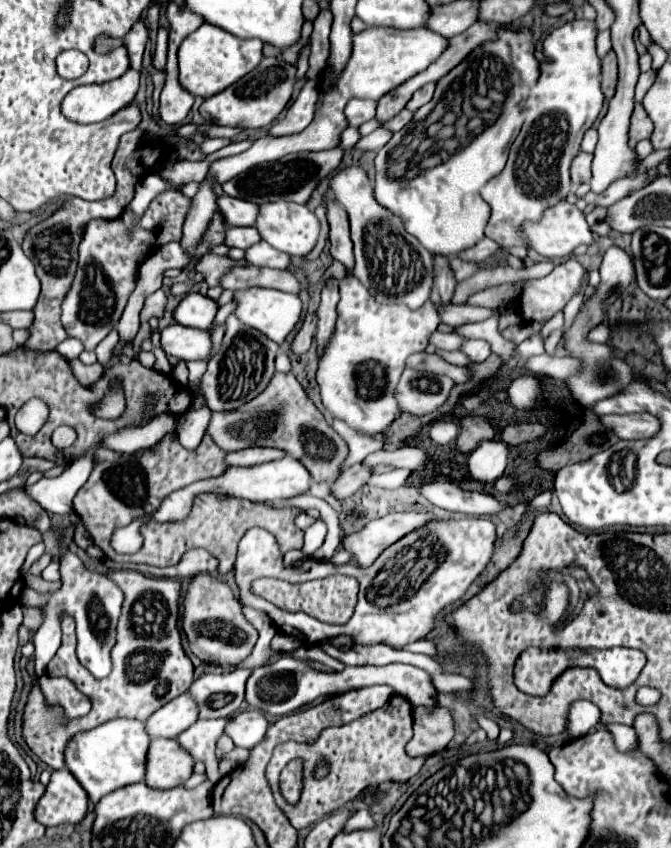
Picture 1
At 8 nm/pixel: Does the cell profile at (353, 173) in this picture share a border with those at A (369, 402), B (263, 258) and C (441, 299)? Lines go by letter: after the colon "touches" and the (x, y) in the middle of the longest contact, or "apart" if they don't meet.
A: touches (385, 303)
B: apart
C: touches (433, 278)

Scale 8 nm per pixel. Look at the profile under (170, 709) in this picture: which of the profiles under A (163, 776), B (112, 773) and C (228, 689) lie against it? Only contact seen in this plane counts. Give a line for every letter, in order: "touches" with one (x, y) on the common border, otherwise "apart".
A: touches (164, 737)
B: touches (146, 730)
C: touches (195, 702)

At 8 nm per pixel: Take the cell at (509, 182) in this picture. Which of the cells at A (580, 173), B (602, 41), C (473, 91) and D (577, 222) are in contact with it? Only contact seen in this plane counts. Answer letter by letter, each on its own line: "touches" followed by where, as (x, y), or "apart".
A: touches (570, 167)
B: touches (595, 47)
C: touches (503, 166)
D: touches (536, 220)

